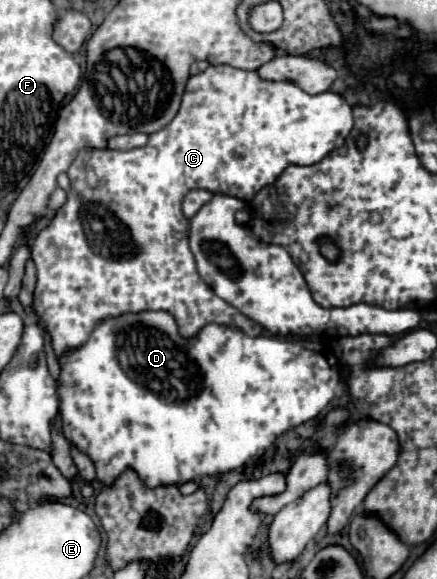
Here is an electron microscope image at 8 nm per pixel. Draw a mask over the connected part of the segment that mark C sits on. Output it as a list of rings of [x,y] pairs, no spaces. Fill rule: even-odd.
[[[222,64],[208,66],[204,72],[190,76],[176,118],[164,130],[152,134],[144,148],[128,152],[82,150],[68,170],[72,180],[68,202],[36,236],[30,248],[38,272],[32,310],[40,318],[38,326],[50,334],[56,358],[68,350],[80,348],[102,320],[126,312],[166,310],[174,316],[182,338],[196,336],[212,322],[238,328],[248,336],[260,336],[262,328],[256,322],[224,300],[218,300],[216,294],[200,282],[194,256],[188,248],[188,218],[182,214],[182,200],[186,192],[204,188],[214,194],[228,194],[250,202],[256,192],[274,184],[288,164],[310,166],[320,162],[330,150],[344,144],[350,130],[352,108],[340,94],[322,92],[310,96],[292,82],[262,80],[252,70]],[[84,166],[108,170],[104,186],[90,188],[84,182]]]

